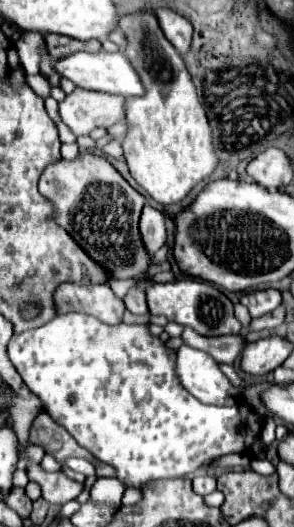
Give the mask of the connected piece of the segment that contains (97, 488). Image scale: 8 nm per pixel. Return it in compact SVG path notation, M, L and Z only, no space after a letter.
M97 478L91 486L91 498L95 504L111 504L121 506L121 498L125 492L125 484L117 478Z

